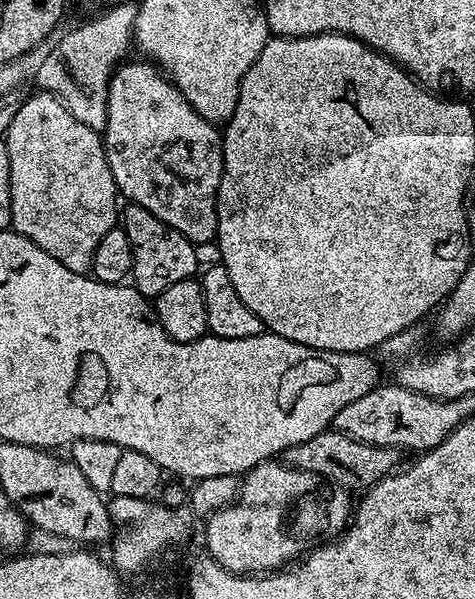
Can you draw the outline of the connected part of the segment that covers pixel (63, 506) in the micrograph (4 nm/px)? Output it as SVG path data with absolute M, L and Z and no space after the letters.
M67 460L62 466L62 472L58 474L58 482L54 482L52 490L56 490L50 500L36 500L38 496L46 496L46 490L34 492L20 504L20 509L26 516L27 523L39 528L49 534L59 535L61 538L68 538L76 544L90 544L86 542L106 542L109 543L116 533L116 525L109 516L107 499L101 494L97 494L84 480L80 468L76 464Z

